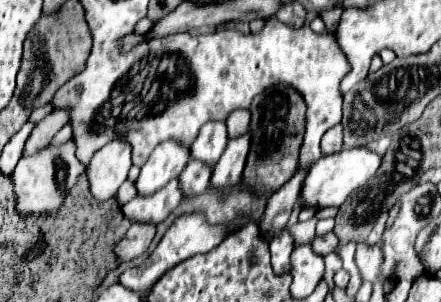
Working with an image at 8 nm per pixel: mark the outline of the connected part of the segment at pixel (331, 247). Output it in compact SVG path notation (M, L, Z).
M326 233L326 235L316 237L316 239L312 241L312 251L314 251L316 255L320 255L320 257L336 251L336 247L338 247L338 239L336 239L334 233Z

